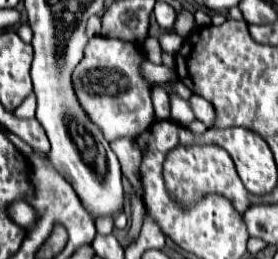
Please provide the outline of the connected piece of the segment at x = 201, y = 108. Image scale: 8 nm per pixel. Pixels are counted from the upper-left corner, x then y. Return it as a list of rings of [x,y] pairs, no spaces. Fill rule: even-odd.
[[[195,94],[189,98],[189,102],[191,102],[191,108],[193,108],[197,120],[201,120],[207,128],[215,124],[215,118],[217,118],[217,116],[215,116],[215,108],[213,108],[213,104],[209,104],[205,98],[195,96]]]

